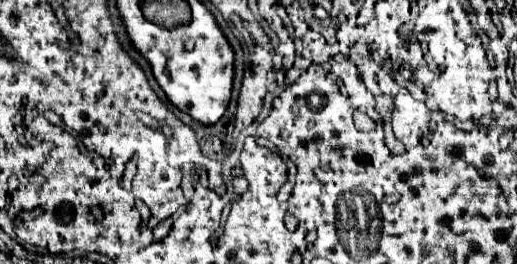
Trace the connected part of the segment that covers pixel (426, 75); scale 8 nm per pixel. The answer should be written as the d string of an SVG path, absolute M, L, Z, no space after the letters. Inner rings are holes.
M405 64L403 67L409 69L415 77L418 77L416 81L423 86L428 86L435 78L435 73L428 68L414 69L409 64Z

